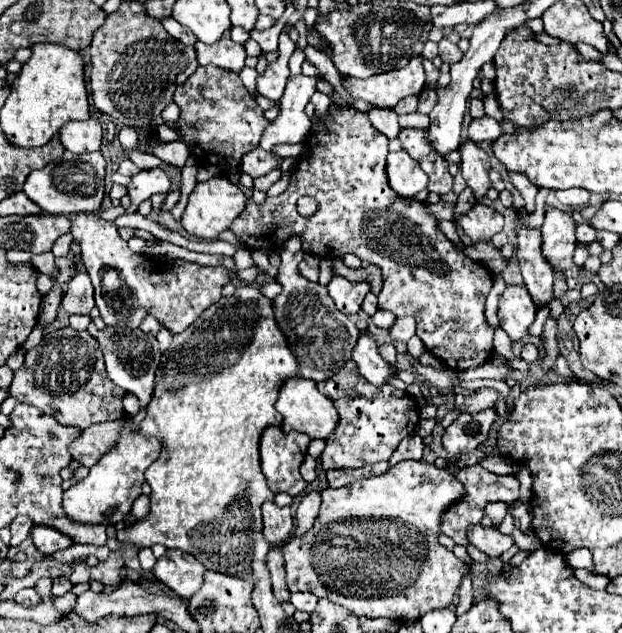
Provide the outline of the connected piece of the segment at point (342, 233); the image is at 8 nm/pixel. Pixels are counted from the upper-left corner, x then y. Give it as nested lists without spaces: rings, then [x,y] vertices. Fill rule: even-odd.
[[[331,104],[329,116],[331,122],[327,122],[323,116],[317,116],[323,122],[323,130],[319,130],[317,126],[311,128],[305,140],[305,154],[299,158],[287,190],[275,198],[267,198],[261,204],[255,204],[249,198],[245,210],[237,216],[237,220],[233,220],[229,230],[233,230],[241,244],[249,246],[251,250],[279,250],[289,238],[299,236],[303,252],[317,258],[329,258],[329,254],[337,258],[349,252],[359,256],[359,260],[367,264],[377,264],[383,272],[383,288],[379,292],[381,310],[389,310],[395,316],[409,316],[411,312],[417,322],[417,336],[423,340],[425,348],[431,354],[445,360],[447,368],[467,370],[481,366],[483,362],[487,362],[493,348],[493,328],[489,328],[483,314],[485,298],[493,286],[491,272],[481,262],[465,256],[445,238],[445,234],[437,228],[435,216],[423,202],[405,200],[389,188],[385,172],[389,138],[369,122],[367,114]],[[301,196],[313,196],[319,200],[319,210],[315,216],[303,218],[297,214],[295,204]]]

